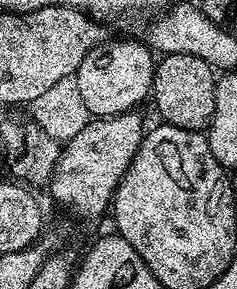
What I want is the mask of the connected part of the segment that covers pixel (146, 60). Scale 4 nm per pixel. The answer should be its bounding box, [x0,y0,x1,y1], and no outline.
[74,39,157,118]

